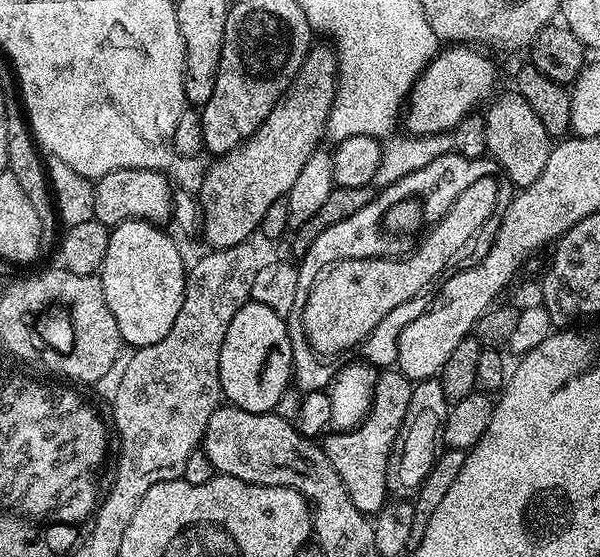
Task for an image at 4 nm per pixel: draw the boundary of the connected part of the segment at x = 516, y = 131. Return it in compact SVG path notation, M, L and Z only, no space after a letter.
M515 91L499 97L483 113L487 127L488 156L496 161L504 180L510 181L518 190L523 190L535 183L539 175L543 175L543 167L547 167L551 139L543 128L543 123L539 123L535 111L531 111L527 99L523 99Z

